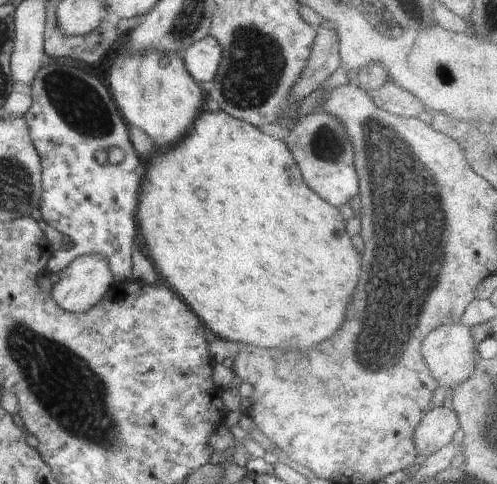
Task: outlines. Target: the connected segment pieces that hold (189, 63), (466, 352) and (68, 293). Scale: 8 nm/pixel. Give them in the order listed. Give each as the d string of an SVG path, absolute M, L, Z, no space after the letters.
M205 36L186 48L182 53L186 70L198 83L214 80L219 64L222 62L223 50L213 36Z
M462 322L456 324L446 324L446 326L440 326L436 328L434 332L430 332L422 344L422 352L424 352L424 360L430 368L430 374L434 376L434 380L440 384L440 386L446 386L444 391L453 390L454 385L462 384L465 380L468 380L474 372L474 361L477 352L471 347L471 341L468 334L470 334L470 328L465 328Z
M81 255L53 276L54 282L51 290L53 301L62 310L69 313L83 313L94 306L115 284L108 263L102 255Z

